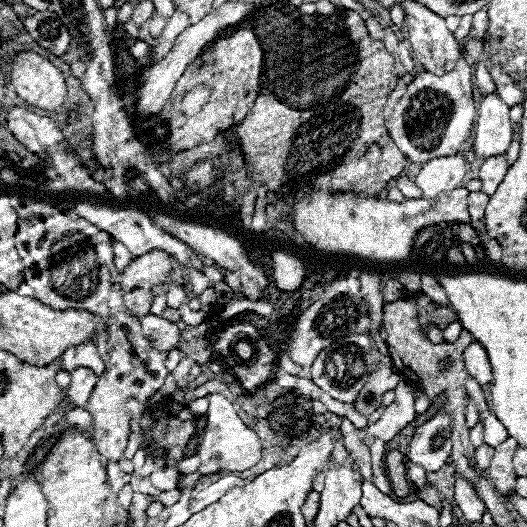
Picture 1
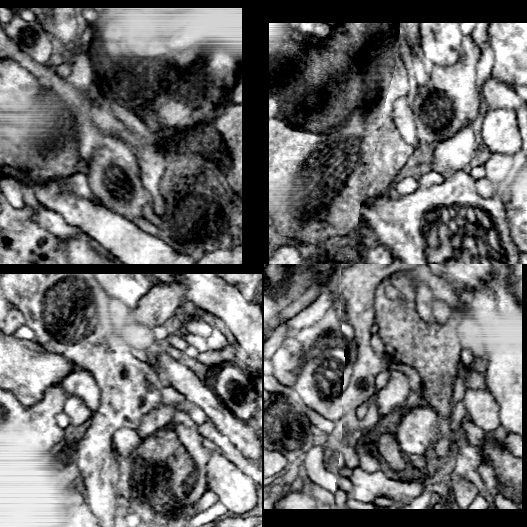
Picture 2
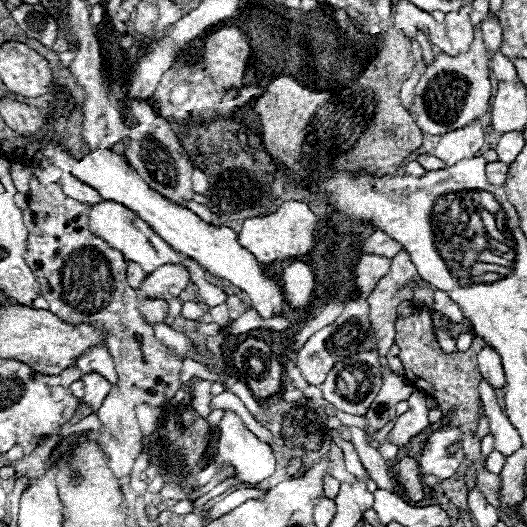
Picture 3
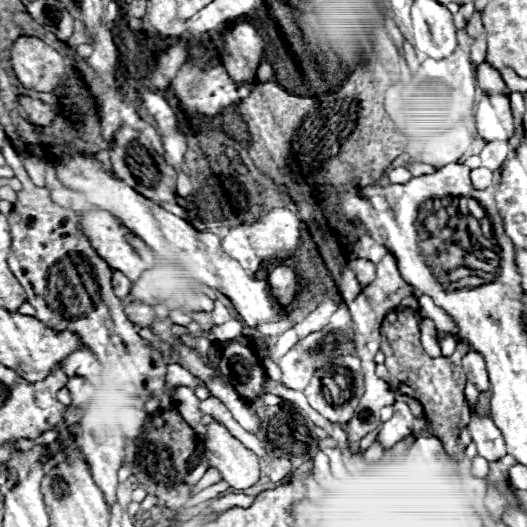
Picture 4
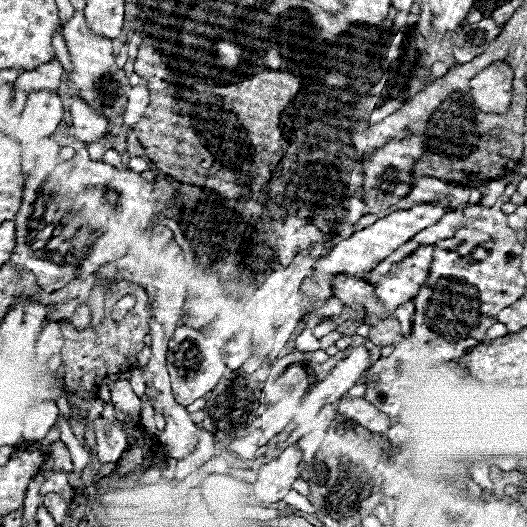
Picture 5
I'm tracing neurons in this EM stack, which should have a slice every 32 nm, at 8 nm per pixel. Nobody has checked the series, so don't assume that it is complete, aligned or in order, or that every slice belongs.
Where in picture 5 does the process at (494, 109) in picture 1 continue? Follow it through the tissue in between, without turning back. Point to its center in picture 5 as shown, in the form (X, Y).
(42, 113)

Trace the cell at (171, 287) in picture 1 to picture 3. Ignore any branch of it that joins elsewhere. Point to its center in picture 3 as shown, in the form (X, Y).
(191, 310)

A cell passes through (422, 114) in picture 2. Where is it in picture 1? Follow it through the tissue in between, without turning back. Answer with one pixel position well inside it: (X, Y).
(435, 117)

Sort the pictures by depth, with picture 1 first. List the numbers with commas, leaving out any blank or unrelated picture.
1, 3, 4, 2, 5

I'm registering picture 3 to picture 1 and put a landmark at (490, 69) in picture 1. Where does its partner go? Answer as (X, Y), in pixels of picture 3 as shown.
(507, 52)

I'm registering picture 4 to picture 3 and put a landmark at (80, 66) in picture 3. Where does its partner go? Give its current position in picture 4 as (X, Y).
(95, 60)

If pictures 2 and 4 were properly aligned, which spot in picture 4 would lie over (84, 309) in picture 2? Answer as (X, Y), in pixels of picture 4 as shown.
(88, 285)

